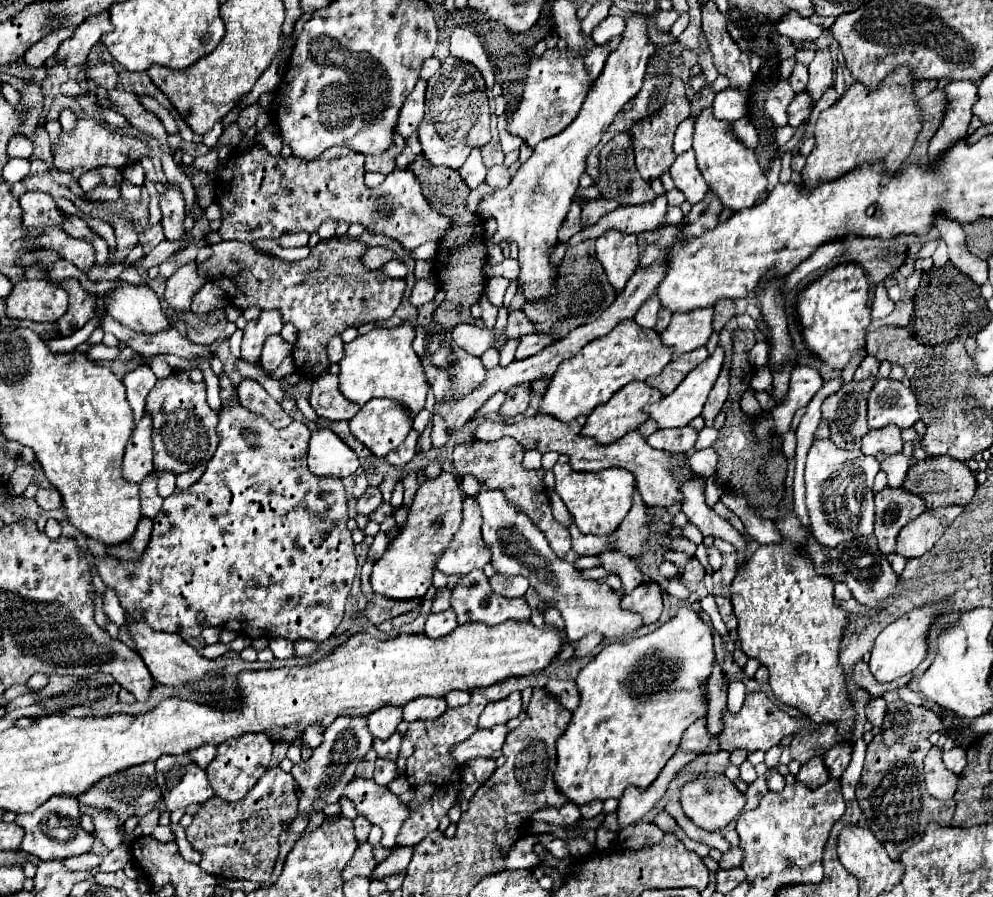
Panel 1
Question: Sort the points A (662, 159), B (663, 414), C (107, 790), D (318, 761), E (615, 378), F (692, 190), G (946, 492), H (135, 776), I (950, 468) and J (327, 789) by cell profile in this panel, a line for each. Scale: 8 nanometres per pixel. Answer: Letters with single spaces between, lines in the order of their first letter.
A
B
C H
D J
E
F
G I

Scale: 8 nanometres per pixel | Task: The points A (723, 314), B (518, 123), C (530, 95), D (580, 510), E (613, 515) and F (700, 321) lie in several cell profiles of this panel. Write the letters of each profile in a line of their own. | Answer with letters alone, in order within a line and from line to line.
A
B C
D E
F

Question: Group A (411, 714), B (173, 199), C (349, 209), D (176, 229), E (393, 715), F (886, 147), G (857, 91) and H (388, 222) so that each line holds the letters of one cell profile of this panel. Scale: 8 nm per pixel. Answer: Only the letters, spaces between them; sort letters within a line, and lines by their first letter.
A
B D
C H
E
F G

